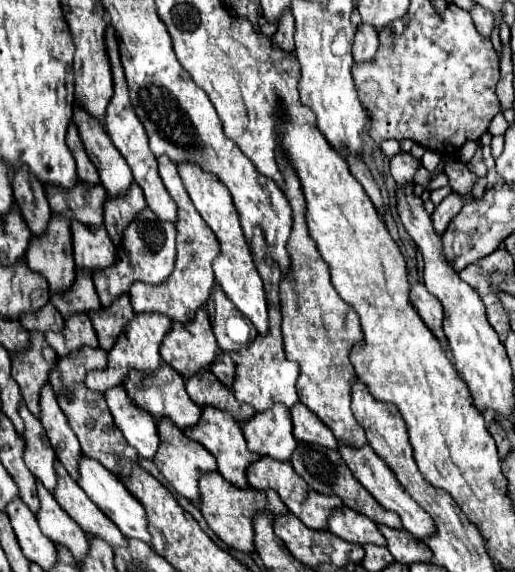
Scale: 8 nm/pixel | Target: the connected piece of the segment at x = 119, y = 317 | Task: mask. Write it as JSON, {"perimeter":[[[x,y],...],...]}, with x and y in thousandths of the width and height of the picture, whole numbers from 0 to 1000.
{"perimeter":[[[241,514],[233,528],[221,528],[221,542],[198,538],[198,549],[175,549],[179,570],[186,573],[186,584],[190,584],[194,608],[210,615],[225,601],[229,584],[241,580],[241,573],[252,566],[260,552],[264,549],[260,549],[249,514]]]}

